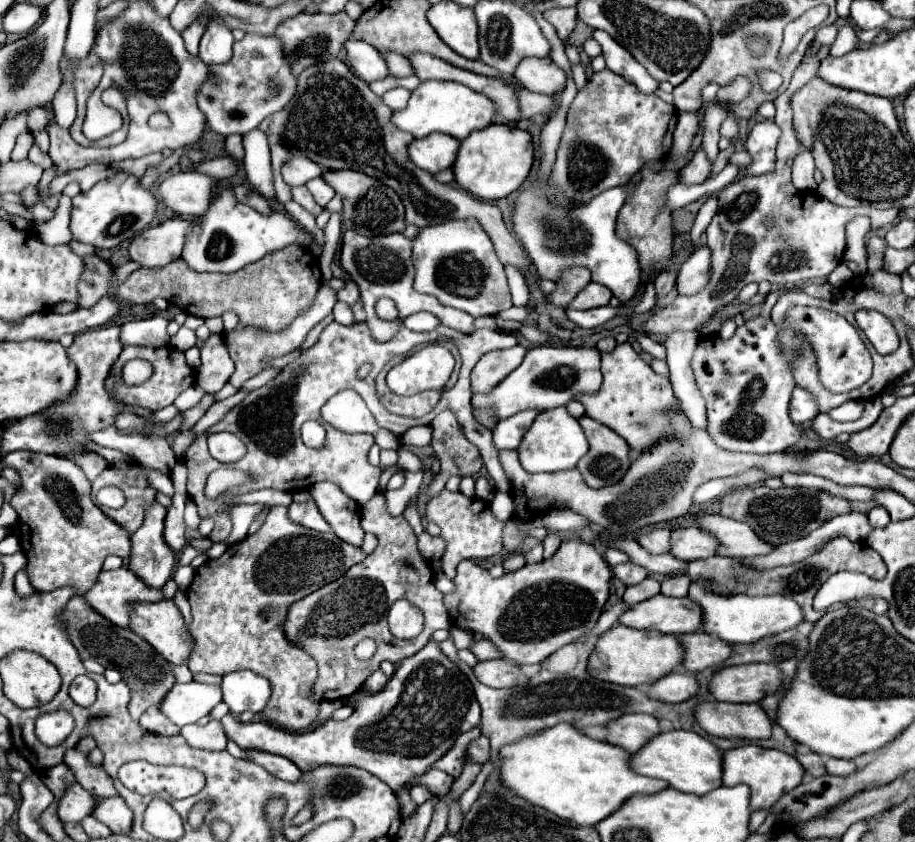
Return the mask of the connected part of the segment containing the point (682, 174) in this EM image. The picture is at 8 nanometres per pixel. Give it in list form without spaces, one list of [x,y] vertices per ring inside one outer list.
[[[697,148],[691,162],[683,170],[679,170],[677,176],[679,176],[681,184],[701,184],[707,180],[709,170],[711,170],[711,164],[709,164],[705,152],[701,148]]]

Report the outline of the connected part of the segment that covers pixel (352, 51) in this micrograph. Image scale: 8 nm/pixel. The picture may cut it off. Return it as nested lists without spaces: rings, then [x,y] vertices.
[[[347,40],[345,44],[345,52],[347,52],[347,62],[353,68],[353,72],[365,80],[365,82],[373,82],[373,80],[381,80],[389,74],[379,50],[363,40]]]

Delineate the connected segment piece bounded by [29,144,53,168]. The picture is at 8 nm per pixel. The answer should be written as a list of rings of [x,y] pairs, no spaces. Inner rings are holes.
[[[33,144],[33,148],[29,150],[29,160],[31,160],[33,164],[41,164],[43,168],[49,168],[49,166],[53,166],[53,162],[51,162],[51,158],[49,158],[49,154],[45,154],[45,152],[41,152],[37,144]]]

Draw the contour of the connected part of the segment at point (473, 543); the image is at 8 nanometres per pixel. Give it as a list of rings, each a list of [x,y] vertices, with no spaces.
[[[443,490],[437,498],[433,498],[426,506],[425,518],[441,528],[441,536],[447,540],[447,547],[441,558],[441,568],[449,579],[456,574],[456,567],[461,560],[467,558],[489,558],[501,552],[503,544],[503,528],[505,522],[495,520],[491,508],[481,498],[469,498],[461,492]]]

